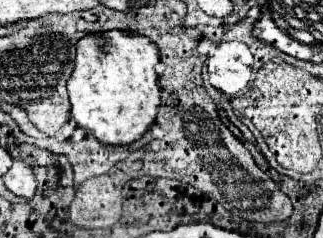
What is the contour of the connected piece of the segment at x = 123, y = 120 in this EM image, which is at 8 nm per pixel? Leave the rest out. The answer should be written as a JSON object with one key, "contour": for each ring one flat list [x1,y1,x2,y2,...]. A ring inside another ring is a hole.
{"contour":[[110,30,80,38,74,70,68,78,70,114,78,128,94,134,106,146,130,144,142,138,160,106,160,86,154,72,158,60,156,44,138,34]]}

